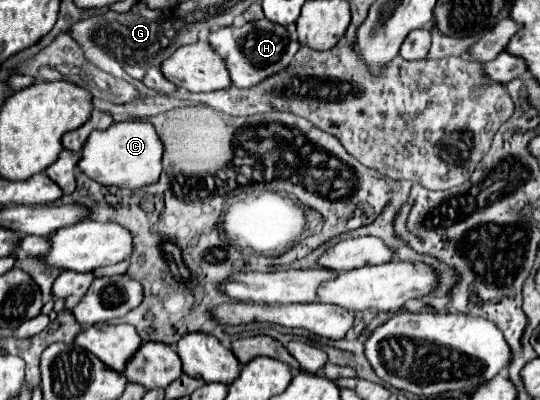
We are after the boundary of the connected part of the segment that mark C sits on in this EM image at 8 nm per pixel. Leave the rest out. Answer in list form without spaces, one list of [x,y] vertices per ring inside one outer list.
[[[126,120],[126,122],[114,122],[106,130],[92,132],[82,148],[78,168],[88,178],[104,186],[140,188],[160,178],[162,172],[160,160],[162,160],[162,142],[152,124],[146,120]]]

